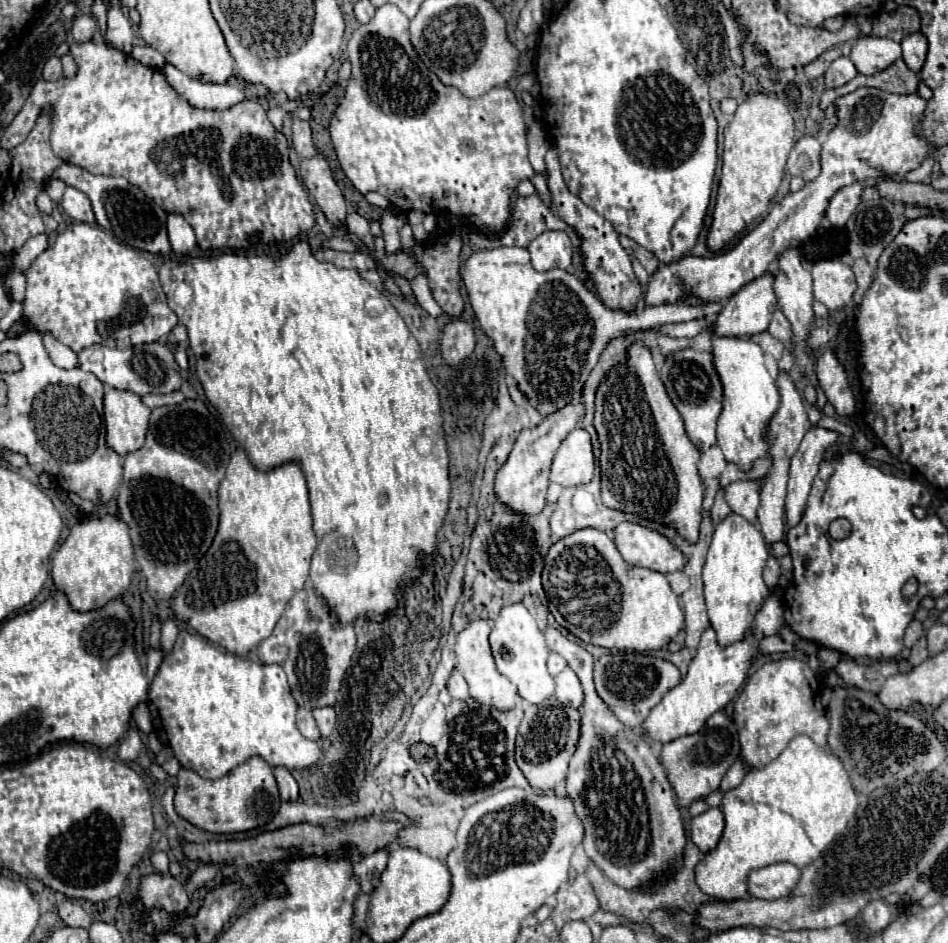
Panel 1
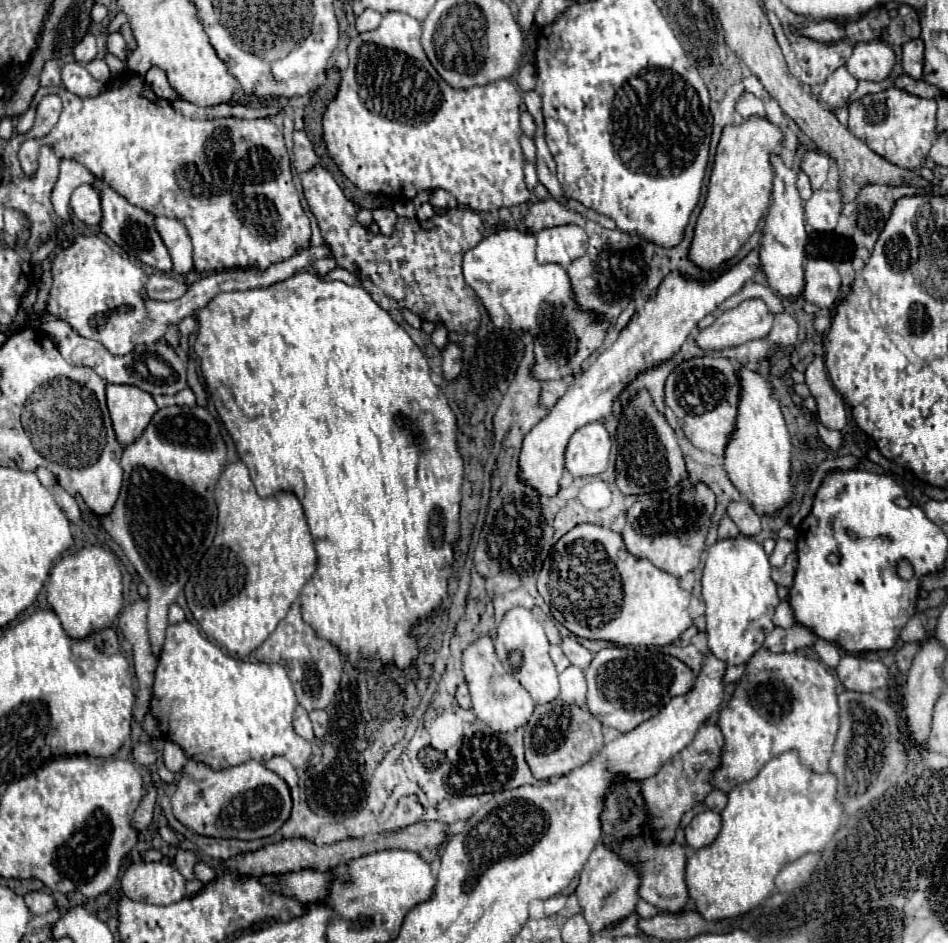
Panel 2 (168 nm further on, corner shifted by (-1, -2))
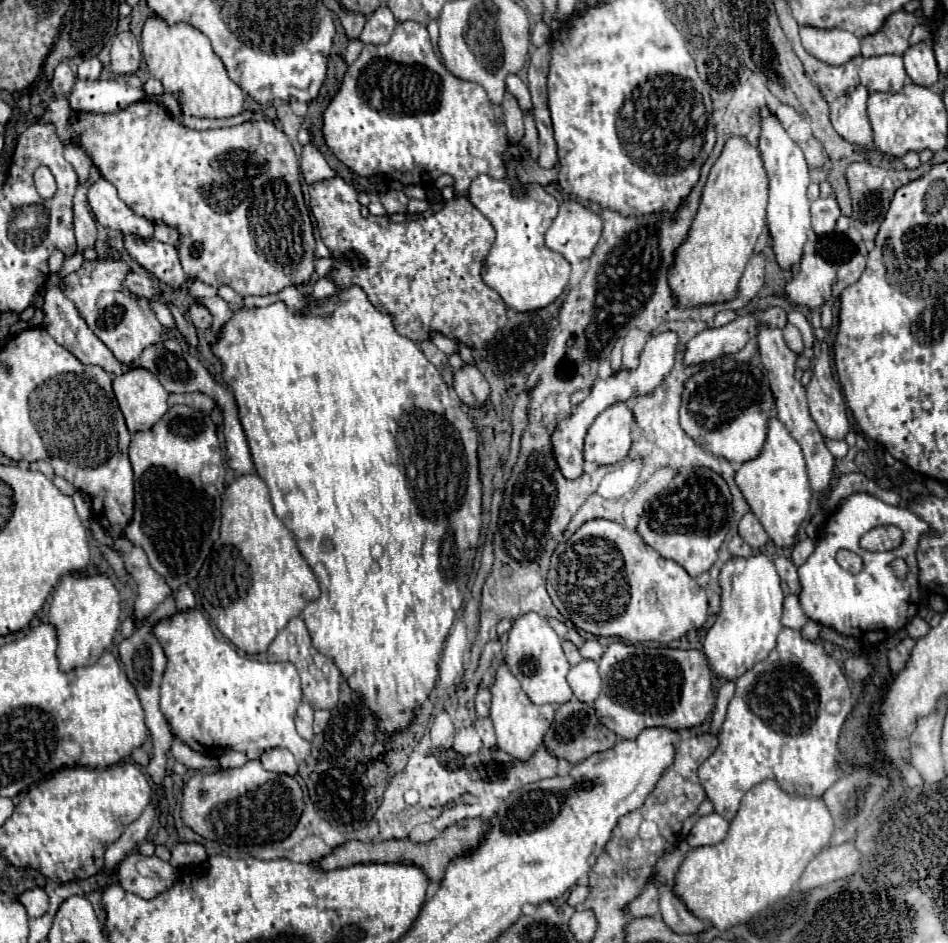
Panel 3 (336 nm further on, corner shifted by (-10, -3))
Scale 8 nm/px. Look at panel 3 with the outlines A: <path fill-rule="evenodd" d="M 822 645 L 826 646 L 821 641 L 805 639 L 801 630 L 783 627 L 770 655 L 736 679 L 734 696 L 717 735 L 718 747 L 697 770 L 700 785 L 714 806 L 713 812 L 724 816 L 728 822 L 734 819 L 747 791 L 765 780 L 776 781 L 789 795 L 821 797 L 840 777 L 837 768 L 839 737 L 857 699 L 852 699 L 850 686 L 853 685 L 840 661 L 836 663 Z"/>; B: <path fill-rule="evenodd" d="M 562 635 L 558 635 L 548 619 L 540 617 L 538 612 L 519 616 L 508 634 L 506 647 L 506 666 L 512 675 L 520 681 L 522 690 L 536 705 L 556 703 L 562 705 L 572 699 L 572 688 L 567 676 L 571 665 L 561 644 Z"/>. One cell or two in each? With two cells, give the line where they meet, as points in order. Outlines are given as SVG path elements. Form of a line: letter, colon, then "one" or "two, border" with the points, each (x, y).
A: one
B: one

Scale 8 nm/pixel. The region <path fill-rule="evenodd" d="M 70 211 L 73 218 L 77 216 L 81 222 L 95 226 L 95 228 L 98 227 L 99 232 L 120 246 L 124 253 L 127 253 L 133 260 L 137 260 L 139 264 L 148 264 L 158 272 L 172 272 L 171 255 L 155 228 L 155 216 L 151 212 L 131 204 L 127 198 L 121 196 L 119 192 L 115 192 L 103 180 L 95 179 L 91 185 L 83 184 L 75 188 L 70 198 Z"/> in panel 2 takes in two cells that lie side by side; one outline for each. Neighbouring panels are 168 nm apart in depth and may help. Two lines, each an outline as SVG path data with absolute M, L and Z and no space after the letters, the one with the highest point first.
M95 179L91 186L98 190L101 202L102 220L98 226L98 231L106 235L117 246L120 246L124 253L127 253L133 260L137 260L139 264L148 264L153 269L158 270L158 272L172 272L171 255L155 228L155 216L151 212L131 204L127 198L121 196L119 192L115 192L103 180Z
M89 184L75 188L70 198L71 216L97 228L102 220L101 202L98 190Z

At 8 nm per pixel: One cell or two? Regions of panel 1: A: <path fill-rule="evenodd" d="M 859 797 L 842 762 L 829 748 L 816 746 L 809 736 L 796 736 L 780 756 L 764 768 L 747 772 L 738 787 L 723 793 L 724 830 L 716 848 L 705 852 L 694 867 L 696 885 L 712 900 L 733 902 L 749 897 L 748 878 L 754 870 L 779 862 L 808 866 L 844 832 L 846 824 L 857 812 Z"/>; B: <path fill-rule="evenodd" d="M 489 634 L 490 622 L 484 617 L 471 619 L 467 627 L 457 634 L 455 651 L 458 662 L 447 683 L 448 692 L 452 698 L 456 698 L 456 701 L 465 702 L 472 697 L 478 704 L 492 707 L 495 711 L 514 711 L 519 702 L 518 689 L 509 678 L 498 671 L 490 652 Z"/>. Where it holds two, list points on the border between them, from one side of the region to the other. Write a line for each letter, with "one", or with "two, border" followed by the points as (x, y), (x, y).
A: one
B: two, border (456, 667), (467, 683), (469, 696)

